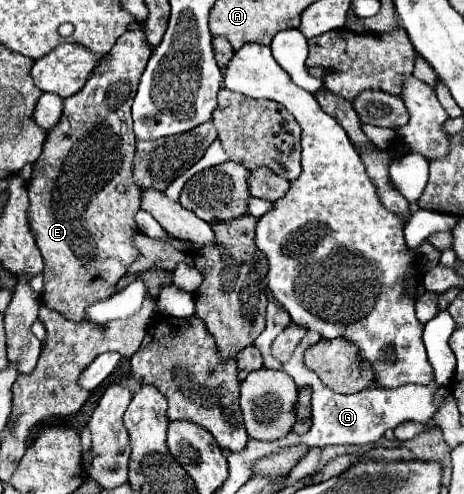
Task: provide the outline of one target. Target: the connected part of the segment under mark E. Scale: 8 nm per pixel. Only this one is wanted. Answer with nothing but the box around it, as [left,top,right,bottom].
[27,28,151,322]

